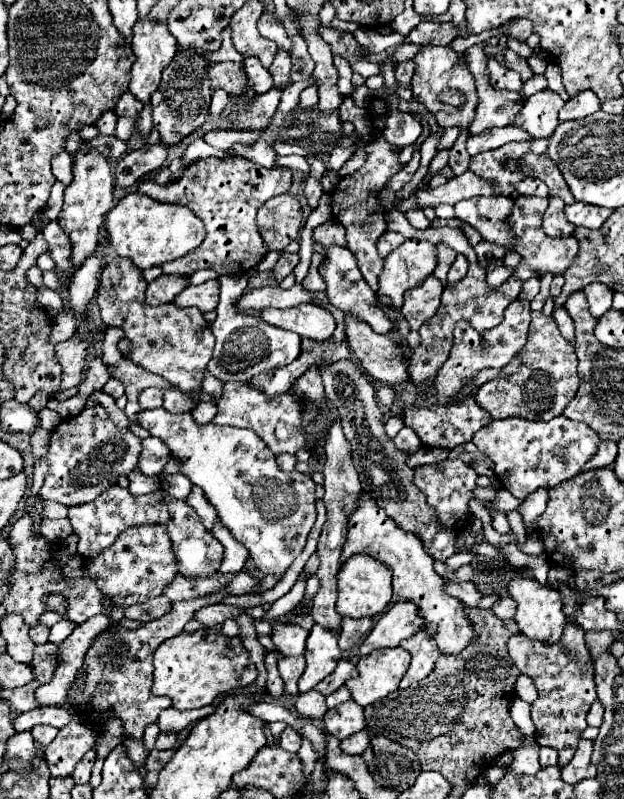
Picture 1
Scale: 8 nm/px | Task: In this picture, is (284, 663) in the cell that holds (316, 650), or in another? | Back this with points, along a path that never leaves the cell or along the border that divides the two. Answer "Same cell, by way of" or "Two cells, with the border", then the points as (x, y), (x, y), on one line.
Two cells, with the border (297, 693), (299, 679), (301, 678), (301, 675), (303, 675), (305, 669), (307, 668), (307, 660), (305, 659), (304, 655)

